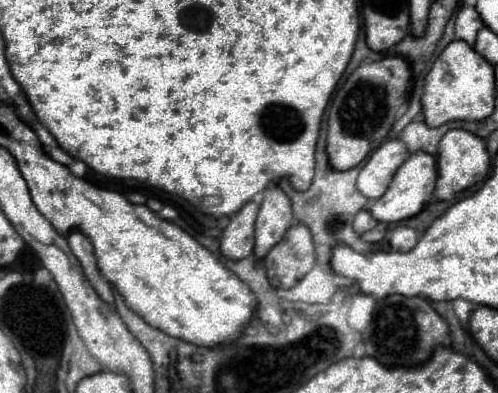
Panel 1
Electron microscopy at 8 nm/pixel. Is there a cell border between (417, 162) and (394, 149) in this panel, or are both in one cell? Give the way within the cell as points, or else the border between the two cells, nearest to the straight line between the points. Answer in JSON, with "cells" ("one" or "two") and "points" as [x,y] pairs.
{"cells":"two","points":[[372,201],[378,200],[384,195],[396,171],[411,154]]}

